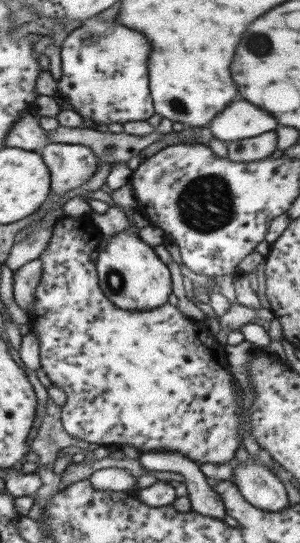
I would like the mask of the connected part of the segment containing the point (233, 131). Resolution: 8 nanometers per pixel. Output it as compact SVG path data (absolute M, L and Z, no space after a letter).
M232 102L216 120L212 120L210 130L216 139L231 142L240 138L250 138L276 130L278 122L268 112L252 106L250 102Z

